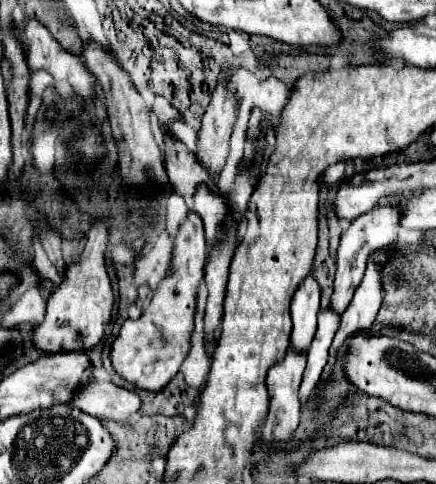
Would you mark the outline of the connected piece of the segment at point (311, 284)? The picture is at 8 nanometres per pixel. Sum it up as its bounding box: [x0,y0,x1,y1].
[291,276,319,352]

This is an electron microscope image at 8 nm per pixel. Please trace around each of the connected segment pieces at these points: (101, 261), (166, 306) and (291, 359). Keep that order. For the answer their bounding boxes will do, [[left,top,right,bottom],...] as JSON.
[[33,220,115,354],[111,212,207,390],[263,348,307,444]]

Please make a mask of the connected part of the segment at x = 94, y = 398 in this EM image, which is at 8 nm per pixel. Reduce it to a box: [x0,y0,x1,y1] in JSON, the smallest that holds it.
[71,380,141,426]

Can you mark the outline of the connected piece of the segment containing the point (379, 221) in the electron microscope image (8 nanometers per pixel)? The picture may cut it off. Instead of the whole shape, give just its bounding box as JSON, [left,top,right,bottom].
[331,202,399,314]

